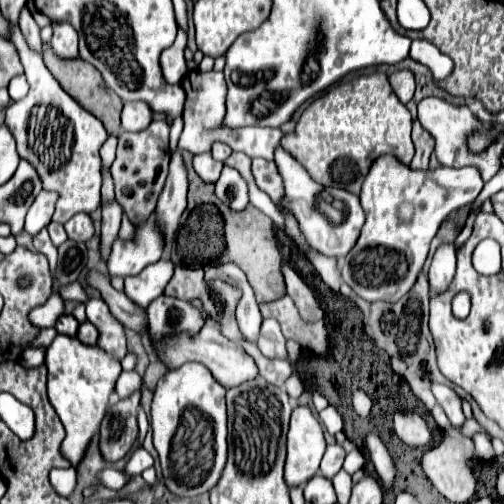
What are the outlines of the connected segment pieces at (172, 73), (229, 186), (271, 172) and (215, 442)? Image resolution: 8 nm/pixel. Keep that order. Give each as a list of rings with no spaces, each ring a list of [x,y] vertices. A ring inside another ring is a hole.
[[[180,30],[177,32],[174,44],[162,52],[162,58],[160,58],[162,74],[170,84],[182,82],[182,78],[188,72],[186,62],[184,62],[184,48],[186,48],[186,34]]]
[[[224,166],[222,176],[216,182],[216,196],[232,210],[244,210],[248,204],[248,186],[236,168]]]
[[[264,158],[252,160],[252,172],[256,178],[256,184],[278,204],[282,198],[282,180],[278,178],[278,170],[274,162],[268,162]]]
[[[186,362],[178,370],[166,372],[156,386],[152,400],[152,430],[154,446],[160,456],[164,484],[178,496],[198,496],[208,492],[220,478],[226,464],[226,390],[214,380],[210,370],[200,362]]]

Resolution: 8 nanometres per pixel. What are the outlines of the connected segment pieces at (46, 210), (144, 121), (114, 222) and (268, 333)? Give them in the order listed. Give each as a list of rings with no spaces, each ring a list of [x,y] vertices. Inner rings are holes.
[[[42,190],[34,204],[30,206],[28,210],[28,216],[26,216],[26,226],[24,230],[32,236],[36,236],[42,228],[46,228],[52,220],[52,214],[54,214],[54,206],[56,206],[56,200],[58,200],[58,194],[56,192],[50,192],[50,190]]]
[[[126,102],[122,110],[122,130],[138,132],[150,126],[152,122],[152,110],[146,102]]]
[[[118,202],[102,204],[102,232],[100,232],[100,256],[106,262],[112,250],[114,240],[118,238],[120,230],[120,218],[122,218],[122,206]]]
[[[268,318],[262,322],[262,330],[260,330],[260,340],[258,340],[258,348],[264,356],[268,358],[280,358],[280,360],[288,360],[288,352],[286,352],[286,340],[280,332],[280,324],[274,318]]]

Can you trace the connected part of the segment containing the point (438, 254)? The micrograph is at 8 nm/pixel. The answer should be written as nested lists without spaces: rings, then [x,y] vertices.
[[[444,242],[438,246],[434,252],[430,270],[428,270],[428,280],[434,292],[446,290],[446,286],[452,282],[456,270],[456,250],[452,242]]]

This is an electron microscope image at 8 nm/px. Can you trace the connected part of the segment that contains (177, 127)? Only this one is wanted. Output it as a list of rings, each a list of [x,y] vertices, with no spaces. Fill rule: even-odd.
[[[179,116],[173,121],[170,127],[169,146],[171,153],[174,152],[174,150],[177,148],[178,140],[182,129],[183,129],[183,118],[182,116]]]

